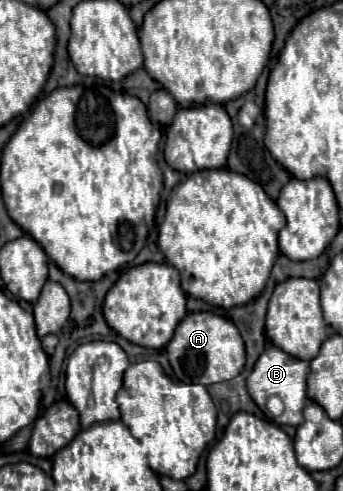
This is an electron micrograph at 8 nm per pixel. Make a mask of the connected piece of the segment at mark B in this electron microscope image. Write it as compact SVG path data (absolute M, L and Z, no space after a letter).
M269 345L269 347L259 355L259 359L257 359L251 375L247 377L247 391L249 391L251 399L259 405L259 409L261 409L263 413L267 413L267 407L265 407L267 397L277 395L277 397L283 401L285 411L283 411L279 417L273 417L273 421L275 421L277 425L293 425L293 427L297 427L299 421L303 421L303 407L305 407L305 399L307 399L307 387L305 387L307 365L309 365L309 361L297 359L297 357L281 351L279 347Z

